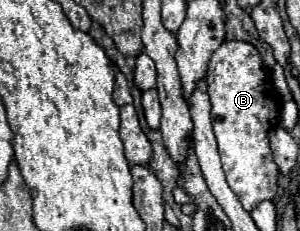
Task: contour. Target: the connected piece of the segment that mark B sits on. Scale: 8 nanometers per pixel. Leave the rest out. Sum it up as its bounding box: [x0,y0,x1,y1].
[207,42,281,210]

